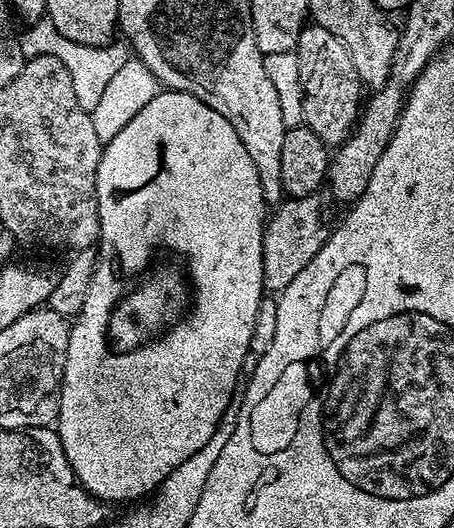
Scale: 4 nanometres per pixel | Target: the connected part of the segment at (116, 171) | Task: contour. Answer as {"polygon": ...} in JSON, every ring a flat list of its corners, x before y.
{"polygon":[[160,91,154,99,149,103,145,103,145,107,141,107,141,111,137,111,137,115,133,115,133,119,129,119,129,123,125,123,125,127,121,127,121,131,117,131,117,135,113,135,111,141,104,144,103,154,97,163,95,199,97,201,97,211,99,212,99,233,97,236,99,249,97,248,95,264,91,270,91,282,85,295,85,303,81,307,81,311,70,322,71,334,69,335,67,358,63,364,63,384,59,386,57,432,61,447,69,461,69,467,75,472,75,477,86,493,90,493,91,496,104,503,112,503,111,501,135,501,138,497,145,496,146,493,148,495,154,494,159,486,163,484,164,479,174,469,181,467,181,463,185,463,185,459,189,459,189,455,197,455,197,451,201,451,201,447,205,447,205,443,216,440,217,433,215,433,215,428,218,427,219,420,226,415,227,408,231,405,231,392,234,391,235,384,239,381,239,368,242,367,243,360,248,360,249,357,249,343,251,342,259,304,265,299,265,290,262,283,262,237,265,224,263,208,265,208,265,202,261,191,261,181,257,179,257,167,253,167,253,159,249,159,249,151,243,145,234,127,221,114,210,109,199,97,195,97,191,93,176,93,174,91]]}

